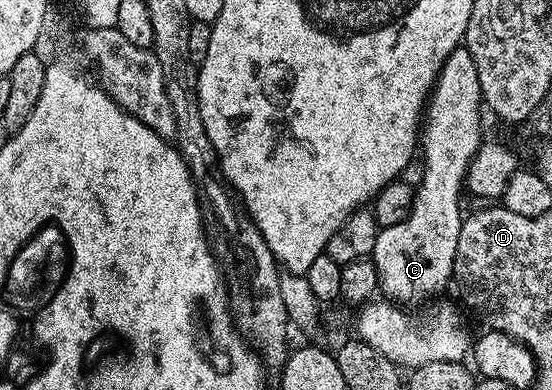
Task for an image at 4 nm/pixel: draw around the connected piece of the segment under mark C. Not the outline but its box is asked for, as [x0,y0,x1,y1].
[370,47,485,303]

